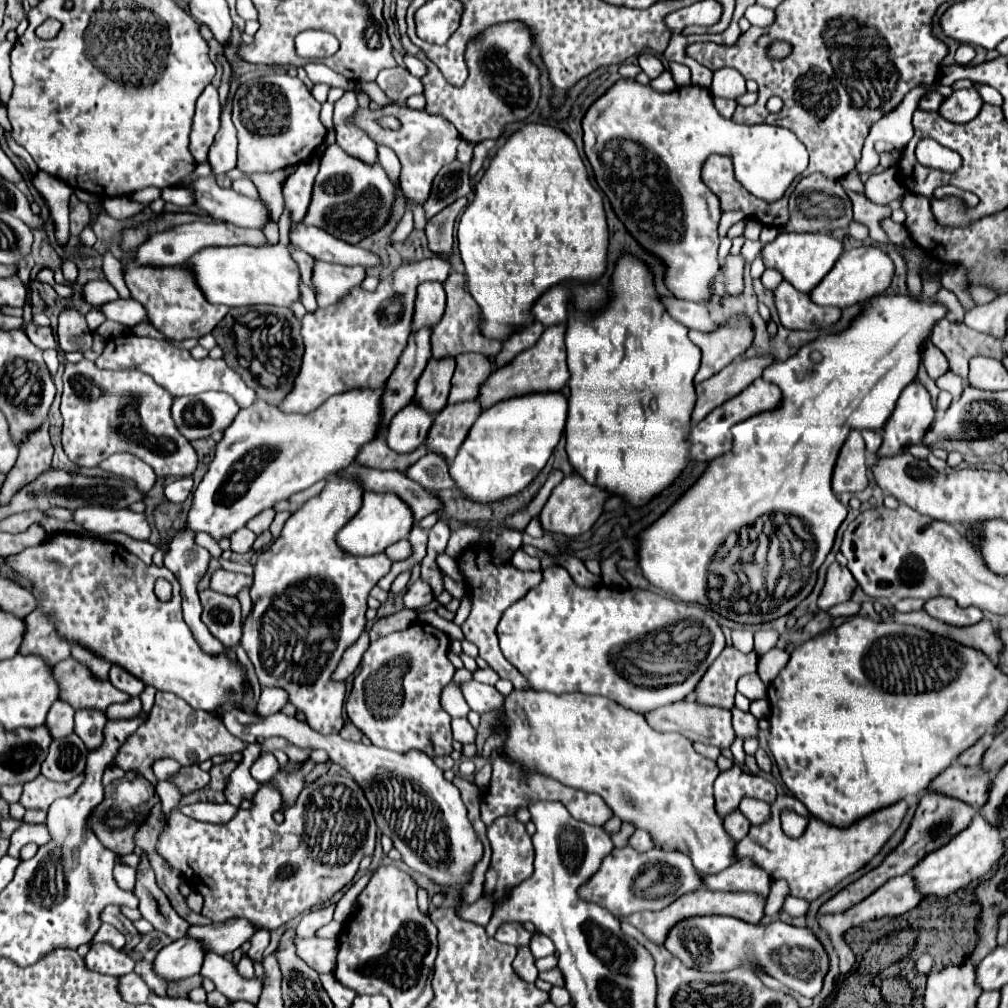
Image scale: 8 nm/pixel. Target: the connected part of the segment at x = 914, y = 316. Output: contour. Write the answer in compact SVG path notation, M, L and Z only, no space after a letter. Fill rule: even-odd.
M879 295L879 297L871 299L871 305L849 325L847 331L837 333L837 335L821 335L821 337L817 337L815 341L811 341L811 343L807 343L805 347L801 347L799 353L793 355L793 357L789 357L787 361L783 361L783 363L773 363L773 365L765 367L765 371L763 371L761 377L763 377L765 381L775 383L775 385L781 389L781 393L783 393L783 403L781 403L781 407L779 407L777 411L761 413L761 415L755 415L755 417L747 419L745 423L735 425L735 427L733 427L733 449L731 449L729 453L725 453L725 455L719 455L719 457L707 461L707 469L701 473L701 477L699 477L655 523L651 523L643 533L637 535L637 563L639 563L639 569L643 571L643 577L645 577L651 585L663 589L665 593L669 593L669 595L673 595L673 597L677 597L677 599L681 599L681 601L685 601L685 603L701 603L701 605L707 605L707 607L711 607L713 611L717 611L717 613L721 613L723 617L729 617L729 619L733 619L733 621L735 621L735 615L751 615L751 623L759 624L771 621L771 619L775 619L775 617L790 614L791 609L796 608L813 590L817 581L818 571L824 563L827 553L829 553L831 547L833 547L835 533L837 533L839 525L841 525L841 523L845 521L845 517L847 517L847 507L843 507L843 505L839 503L839 499L837 499L837 497L833 495L833 491L831 491L831 473L833 473L833 465L835 465L835 459L837 459L837 455L839 455L839 449L841 449L841 445L843 445L845 439L847 439L849 429L881 429L881 427L885 425L885 421L889 419L889 415L891 415L893 409L895 409L895 401L899 399L901 391L903 391L903 389L915 379L915 375L917 375L917 367L919 367L919 361L921 361L921 353L919 353L919 351L921 351L923 343L925 343L927 337L931 335L933 325L935 325L939 319L943 319L943 317L945 317L945 307L941 307L941 305L935 305L935 303L929 303L929 301L923 301L923 299L917 301L917 299L913 299L913 297L901 297L901 295L891 295L891 297ZM771 513L795 515L795 517L801 517L801 519L809 525L809 531L813 533L813 537L815 537L815 547L817 547L813 561L811 561L809 565L809 571L813 572L810 573L809 577L805 577L805 575L799 577L797 589L793 587L791 593L789 593L789 599L784 600L780 605L773 603L771 599L761 605L759 599L757 599L757 595L749 595L749 601L747 601L747 603L743 603L743 597L739 597L741 601L737 601L737 603L735 603L735 601L731 601L731 603L725 601L725 605L713 603L713 601L709 599L709 595L707 595L707 589L709 589L709 587L707 587L707 575L709 575L709 565L711 565L711 559L713 559L715 553L717 553L719 543L725 543L725 537L727 537L731 531L739 531L741 527L753 525L753 523L757 521L757 517L761 517L761 515L771 515Z

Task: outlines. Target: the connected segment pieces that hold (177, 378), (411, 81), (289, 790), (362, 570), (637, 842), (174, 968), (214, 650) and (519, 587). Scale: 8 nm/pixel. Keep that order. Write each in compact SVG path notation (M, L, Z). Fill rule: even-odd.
M123 335L109 339L103 353L97 357L95 365L99 369L137 369L147 375L151 375L161 387L165 387L173 397L183 397L183 395L199 395L205 391L225 391L229 393L239 407L249 407L257 395L251 391L231 367L225 365L223 359L211 359L205 357L201 361L193 359L187 349L175 349L165 341L149 339L149 337L137 337L137 335Z
M389 67L381 69L377 75L377 83L381 91L395 103L405 103L409 95L421 93L421 81L413 77L405 67Z
M307 763L301 771L297 771L297 773L293 773L293 775L287 775L285 769L281 769L281 771L275 775L273 781L275 781L277 787L281 789L281 795L283 795L283 803L285 803L285 805L293 805L293 803L295 803L297 795L299 795L301 789L303 789L303 777L311 771L311 767L313 767L313 763Z
M331 479L317 497L309 499L287 519L281 535L257 555L251 587L253 609L243 621L241 645L255 665L261 687L283 687L283 691L289 695L289 703L293 703L305 715L307 723L323 735L339 733L343 727L341 715L345 701L345 681L333 681L331 675L337 669L343 651L353 645L365 629L369 591L383 575L387 575L391 567L391 561L385 553L355 557L343 553L335 543L337 531L361 509L361 497L363 489L359 483L347 479Z
M637 829L635 833L633 833L633 837L631 837L631 843L629 843L631 847L635 847L637 851L649 851L649 849L653 849L655 847L655 841L651 839L651 835L647 835L647 831L643 831L643 829Z
M183 937L183 939L173 941L171 945L163 947L157 953L157 957L153 961L153 971L167 983L179 981L179 979L199 973L203 955L205 955L205 951L199 941Z
M183 529L181 533L175 535L175 539L171 541L169 545L169 553L165 555L165 567L169 571L175 573L175 577L179 579L181 583L181 595L183 595L183 617L191 629L191 633L195 635L195 641L203 647L203 651L207 651L207 655L219 655L219 651L227 651L209 631L207 631L207 625L201 621L201 603L199 603L199 595L197 595L197 581L203 577L203 573L207 571L207 565L209 565L209 551L203 549L203 547L197 547L195 541L193 541L195 533L189 531L189 529Z
M475 545L475 547L467 549L459 557L459 569L463 571L463 575L465 575L467 583L469 583L471 595L473 595L471 615L461 625L461 629L465 633L465 639L473 641L479 647L479 657L483 657L489 663L489 667L499 673L501 679L513 681L515 689L527 689L527 681L523 679L523 675L519 675L519 671L515 671L515 667L511 667L511 663L507 663L505 655L501 653L495 627L497 627L501 615L507 611L507 607L511 607L515 601L525 597L527 591L533 589L541 581L541 571L519 571L511 563L497 567L495 563L491 563L489 551L483 545Z

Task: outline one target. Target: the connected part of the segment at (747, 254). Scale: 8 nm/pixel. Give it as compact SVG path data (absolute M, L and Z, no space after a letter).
M745 241L743 249L741 249L741 255L751 263L761 253L761 247L763 247L761 241Z

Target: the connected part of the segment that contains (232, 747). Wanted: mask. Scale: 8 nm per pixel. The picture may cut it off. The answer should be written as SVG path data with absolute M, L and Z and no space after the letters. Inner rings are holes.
M157 691L155 705L149 713L149 719L143 723L143 727L139 727L139 731L135 731L135 735L131 735L125 741L125 745L119 749L115 757L115 763L123 771L131 771L131 769L139 771L147 781L155 785L157 779L153 779L153 771L151 771L151 763L155 759L171 757L181 765L197 765L203 763L205 759L211 759L213 755L229 757L231 753L243 751L245 747L247 745L241 739L233 737L225 729L225 725L217 715L211 715L207 711L195 711L193 707L187 707L187 703L183 703L183 699L179 699L177 695Z

